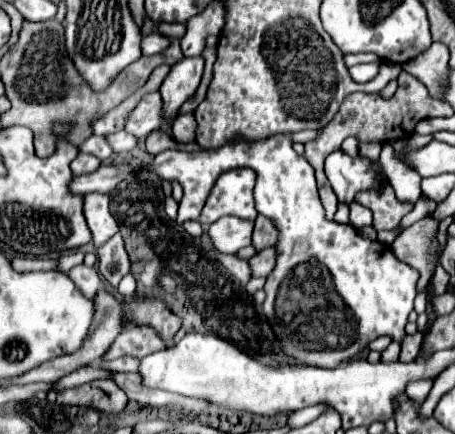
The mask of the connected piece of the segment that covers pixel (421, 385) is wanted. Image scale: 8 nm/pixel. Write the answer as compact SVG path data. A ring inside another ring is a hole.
M417 380L410 382L406 387L406 394L416 404L421 405L433 386L433 380Z

